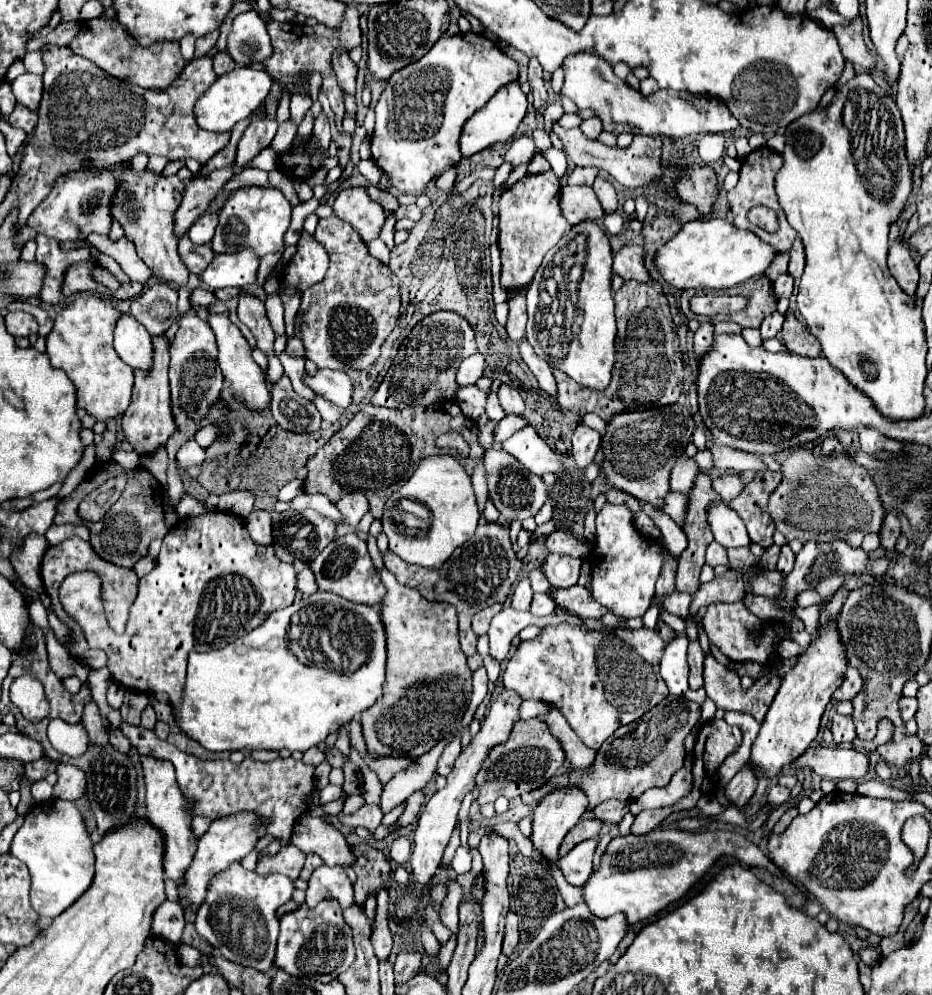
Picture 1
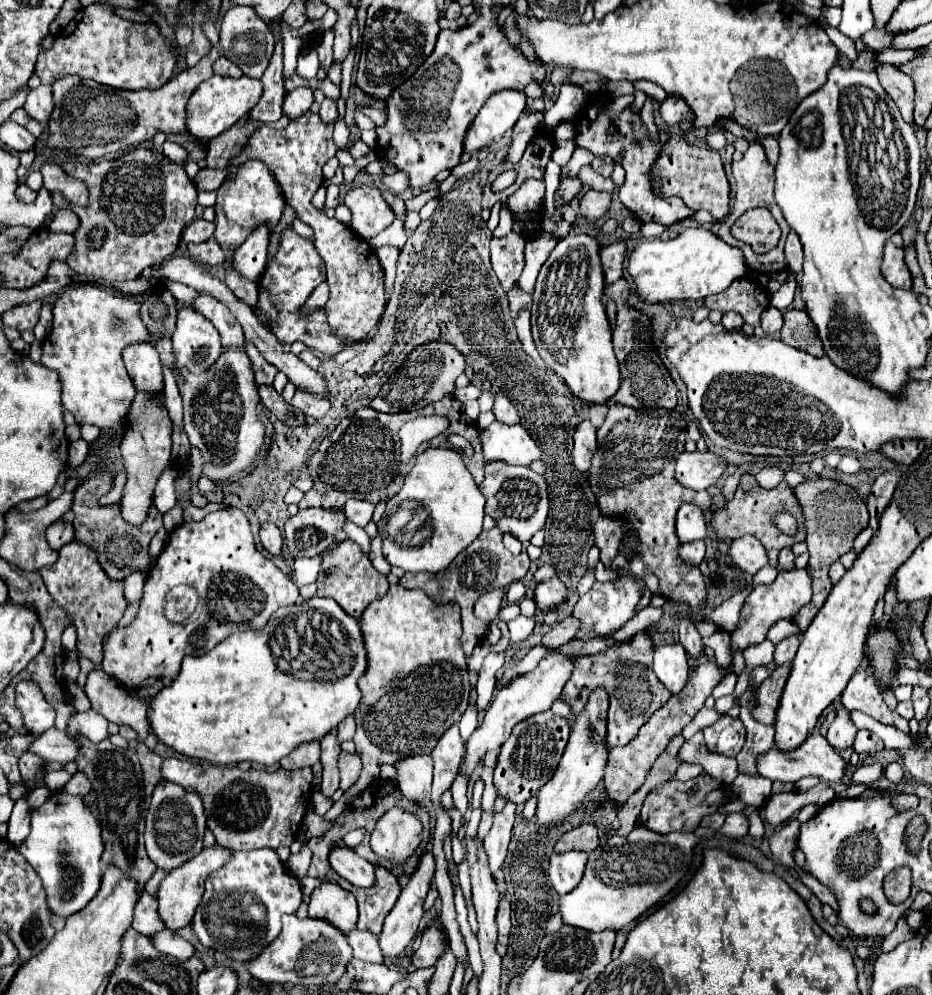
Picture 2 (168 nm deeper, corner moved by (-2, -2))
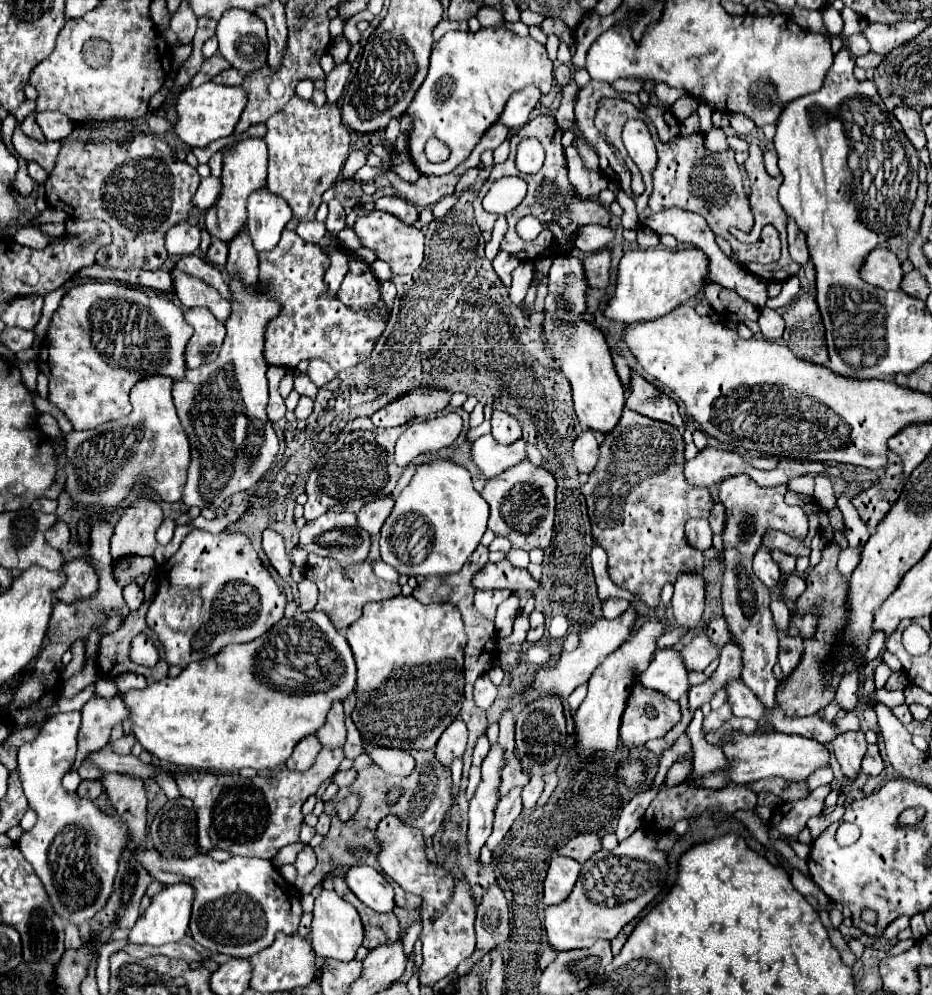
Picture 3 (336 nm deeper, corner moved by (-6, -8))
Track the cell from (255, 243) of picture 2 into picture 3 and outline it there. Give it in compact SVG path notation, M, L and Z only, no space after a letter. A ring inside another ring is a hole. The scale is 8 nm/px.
M268 187L248 197L248 231L256 251L270 251L278 245L280 233L292 219L292 209L282 197L272 197Z

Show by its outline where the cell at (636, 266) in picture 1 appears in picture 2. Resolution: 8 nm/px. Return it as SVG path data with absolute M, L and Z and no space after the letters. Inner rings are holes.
M612 243L602 247L602 267L604 267L604 277L606 283L616 283L622 279L622 269L624 269L624 259L628 257L626 245L624 243Z

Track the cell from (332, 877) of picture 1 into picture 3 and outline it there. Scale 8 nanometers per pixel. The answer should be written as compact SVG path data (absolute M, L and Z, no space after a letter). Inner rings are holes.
M322 891L314 905L314 921L312 921L312 949L318 957L352 961L356 957L358 947L364 939L364 928L356 909L338 897L334 891Z

